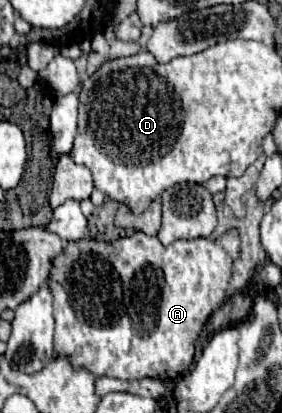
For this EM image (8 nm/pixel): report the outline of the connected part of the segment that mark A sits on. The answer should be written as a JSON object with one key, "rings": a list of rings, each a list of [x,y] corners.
{"rings":[[[227,230],[225,234],[217,236],[215,240],[209,238],[193,238],[193,240],[175,240],[167,248],[159,242],[157,236],[147,236],[143,232],[135,232],[133,236],[119,238],[115,242],[103,242],[95,238],[73,240],[51,260],[51,274],[49,274],[49,290],[53,294],[53,316],[55,316],[55,356],[67,358],[73,368],[85,368],[93,376],[111,376],[119,380],[133,380],[133,378],[159,378],[159,380],[175,380],[181,372],[187,372],[193,364],[195,354],[195,340],[207,322],[207,318],[223,304],[227,296],[227,286],[233,272],[233,262],[239,256],[239,232]]]}

